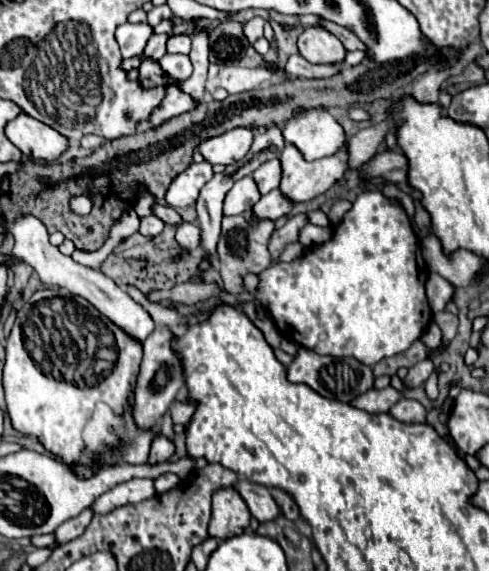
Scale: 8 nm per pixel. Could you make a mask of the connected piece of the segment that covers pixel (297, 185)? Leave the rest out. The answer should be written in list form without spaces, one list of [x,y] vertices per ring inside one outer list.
[[[287,143],[283,153],[281,153],[281,165],[283,165],[283,179],[281,179],[281,191],[287,193],[287,197],[291,197],[293,203],[301,203],[301,201],[309,201],[321,193],[325,193],[329,187],[333,187],[337,181],[343,179],[343,175],[347,173],[349,165],[347,165],[347,143],[335,153],[335,155],[329,155],[329,157],[323,157],[323,159],[315,159],[315,161],[305,161],[305,157],[301,155],[301,151]]]

